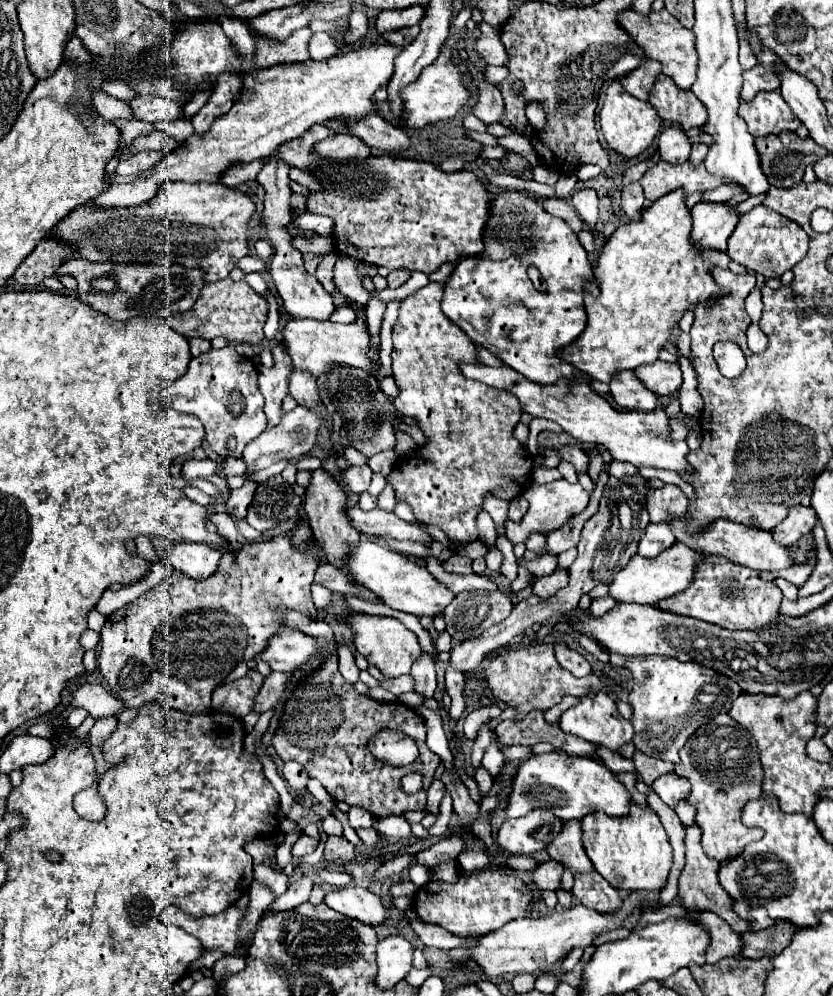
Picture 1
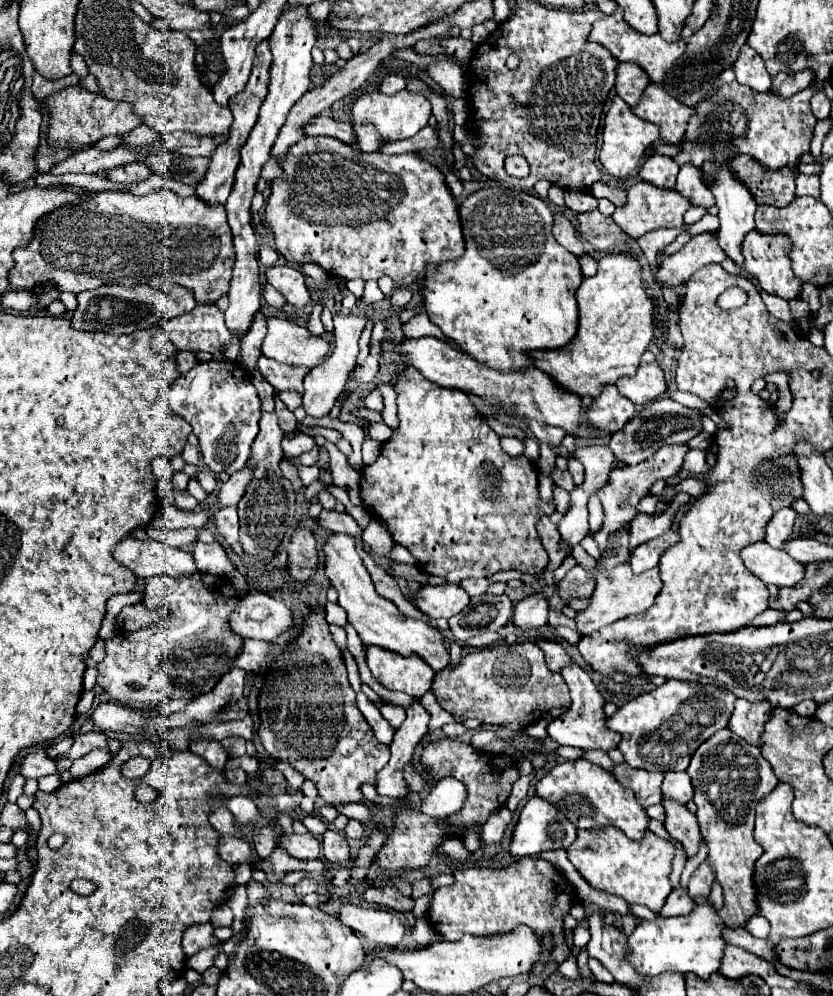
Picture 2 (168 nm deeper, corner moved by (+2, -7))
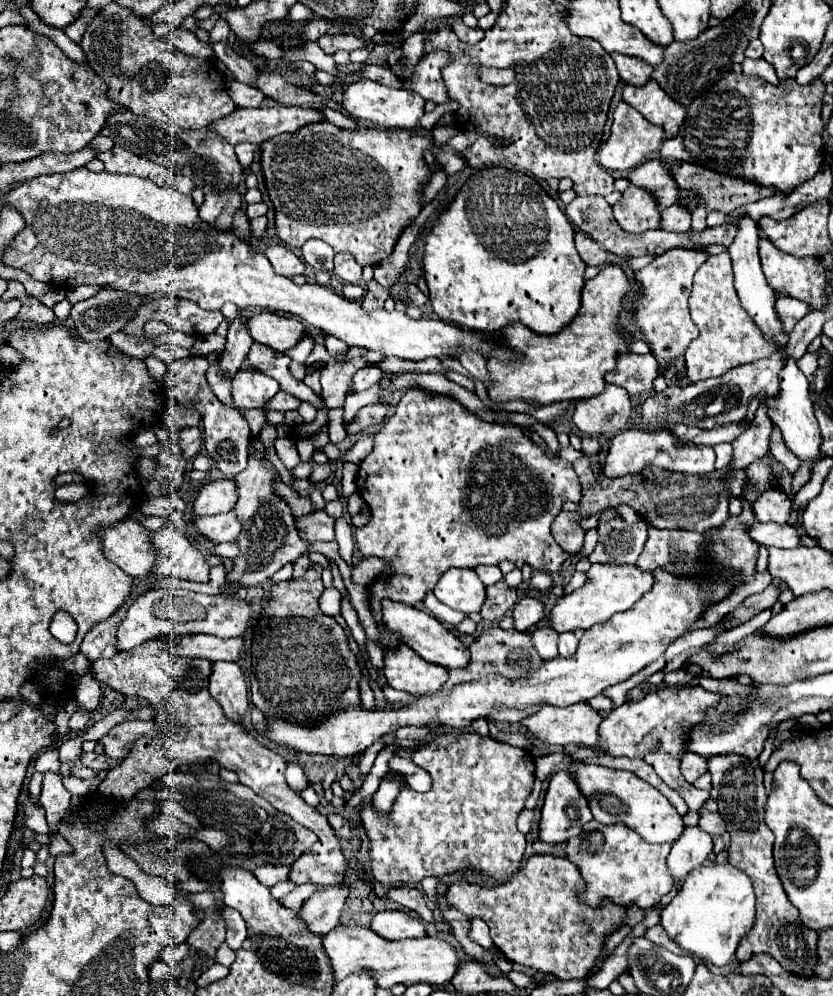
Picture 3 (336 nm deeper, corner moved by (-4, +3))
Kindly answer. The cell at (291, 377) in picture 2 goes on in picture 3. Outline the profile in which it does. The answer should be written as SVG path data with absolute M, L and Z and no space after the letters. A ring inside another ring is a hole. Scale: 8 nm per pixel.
M254 342L250 352L248 352L248 358L250 358L252 364L270 364L270 362L282 358L282 356L284 356L282 352L274 352L272 348L268 348L264 344L258 344L258 342Z

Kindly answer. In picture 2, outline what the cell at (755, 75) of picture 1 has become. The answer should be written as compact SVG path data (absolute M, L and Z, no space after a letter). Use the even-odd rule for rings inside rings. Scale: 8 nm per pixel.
M802 70L802 72L794 72L794 74L778 74L772 78L772 90L778 92L782 98L790 98L798 92L802 92L804 88L808 88L814 80L814 70Z

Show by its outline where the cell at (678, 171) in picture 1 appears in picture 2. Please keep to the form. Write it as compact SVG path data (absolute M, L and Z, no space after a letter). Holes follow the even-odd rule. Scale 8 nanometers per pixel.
M636 182L626 190L626 204L616 208L612 214L612 220L632 238L640 238L646 232L658 230L658 228L674 228L682 226L682 216L690 208L690 202L682 198L676 190L662 190L648 182Z

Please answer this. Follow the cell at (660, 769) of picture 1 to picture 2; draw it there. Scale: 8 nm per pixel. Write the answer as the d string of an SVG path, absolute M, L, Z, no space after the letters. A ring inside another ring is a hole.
M618 764L612 768L612 774L622 786L628 786L636 792L636 798L644 808L662 802L662 790L660 790L660 784L664 778L662 772L634 770L626 764Z

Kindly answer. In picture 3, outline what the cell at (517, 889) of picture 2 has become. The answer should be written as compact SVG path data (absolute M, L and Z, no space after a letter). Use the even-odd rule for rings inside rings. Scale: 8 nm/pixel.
M532 854L526 860L526 866L520 868L508 882L496 884L496 886L480 886L468 880L458 880L450 886L446 892L446 902L466 914L468 918L482 918L488 928L490 928L490 938L494 946L512 962L524 964L528 968L540 970L544 974L558 976L560 980L572 980L572 978L584 978L586 972L594 966L596 956L602 950L604 936L610 930L616 930L622 926L624 918L624 908L618 904L612 904L612 900L602 900L600 908L592 908L588 904L582 904L578 898L586 890L586 882L580 874L580 870L562 856L552 856L552 854Z

